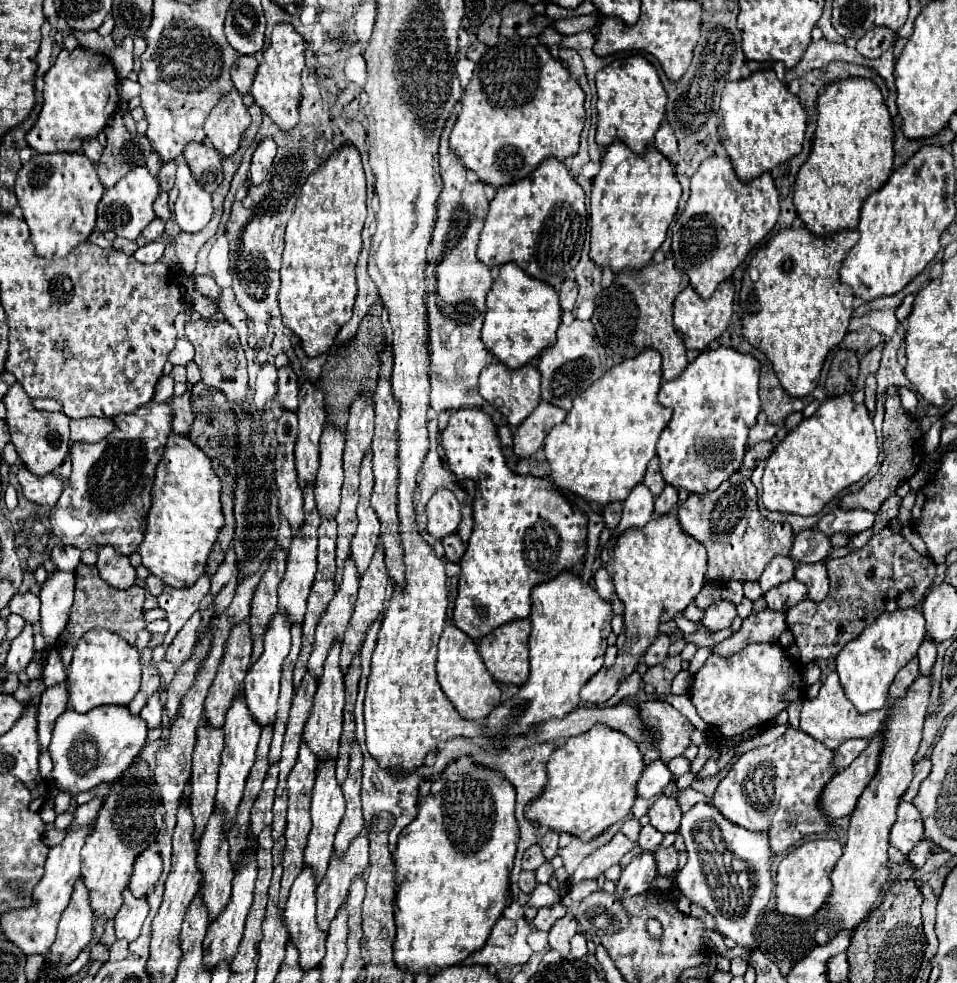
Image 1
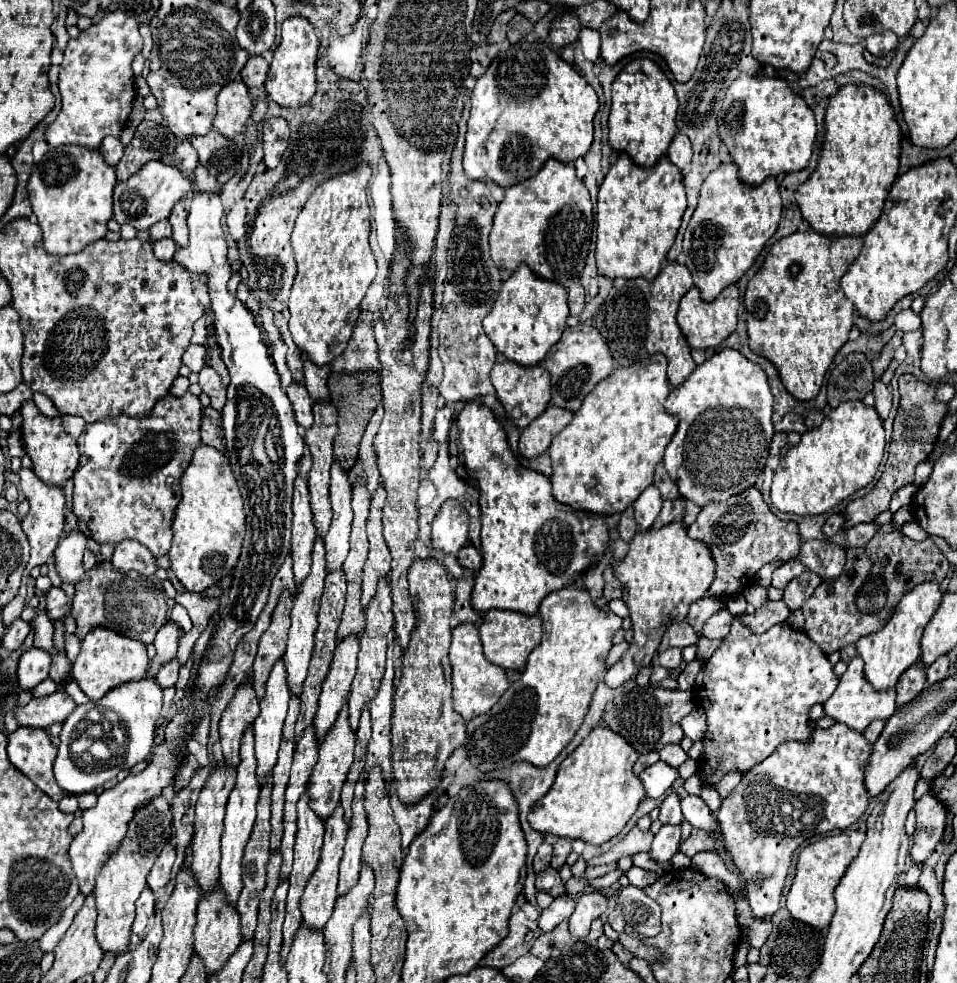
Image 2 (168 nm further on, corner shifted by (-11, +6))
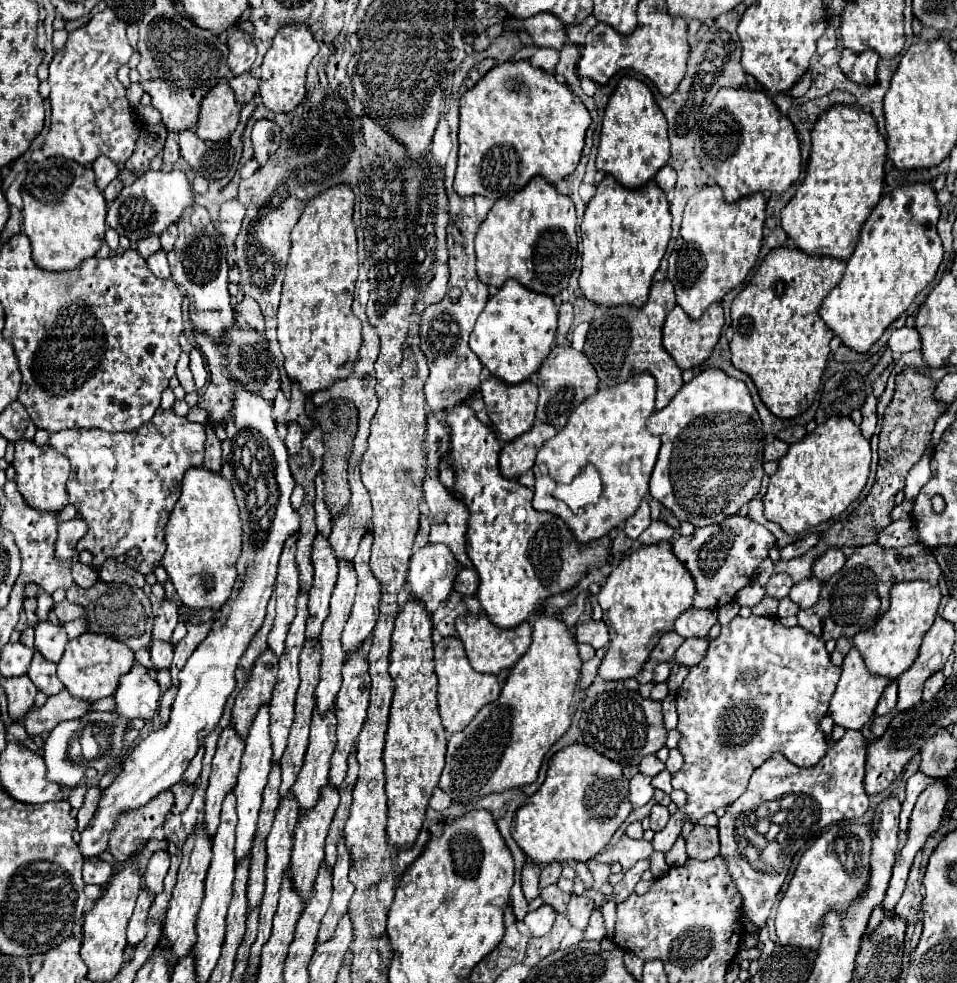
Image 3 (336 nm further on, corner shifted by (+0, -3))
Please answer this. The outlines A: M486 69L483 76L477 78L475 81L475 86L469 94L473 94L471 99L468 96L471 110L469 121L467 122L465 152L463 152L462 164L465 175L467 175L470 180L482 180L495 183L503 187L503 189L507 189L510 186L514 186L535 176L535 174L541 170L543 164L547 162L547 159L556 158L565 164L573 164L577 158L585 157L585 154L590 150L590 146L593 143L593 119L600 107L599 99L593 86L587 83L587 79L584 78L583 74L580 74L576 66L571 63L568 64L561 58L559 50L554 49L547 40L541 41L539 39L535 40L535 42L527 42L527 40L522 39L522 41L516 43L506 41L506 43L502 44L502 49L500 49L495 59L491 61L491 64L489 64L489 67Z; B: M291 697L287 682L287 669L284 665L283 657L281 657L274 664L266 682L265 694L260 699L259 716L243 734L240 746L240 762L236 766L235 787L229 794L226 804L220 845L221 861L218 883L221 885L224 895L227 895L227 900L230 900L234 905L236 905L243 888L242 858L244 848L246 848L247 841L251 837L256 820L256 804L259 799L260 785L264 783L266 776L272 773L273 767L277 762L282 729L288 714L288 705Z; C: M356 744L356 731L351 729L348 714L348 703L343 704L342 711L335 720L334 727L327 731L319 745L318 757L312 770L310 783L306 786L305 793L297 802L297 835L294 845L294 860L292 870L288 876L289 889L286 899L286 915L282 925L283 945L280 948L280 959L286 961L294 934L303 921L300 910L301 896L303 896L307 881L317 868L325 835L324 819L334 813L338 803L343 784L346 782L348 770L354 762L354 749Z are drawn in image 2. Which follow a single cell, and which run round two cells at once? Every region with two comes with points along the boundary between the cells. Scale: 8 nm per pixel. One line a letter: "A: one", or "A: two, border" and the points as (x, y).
A: one
B: two, border (251, 726), (254, 742), (255, 776), (261, 783)
C: two, border (309, 784), (307, 795), (311, 800), (310, 807), (323, 819)

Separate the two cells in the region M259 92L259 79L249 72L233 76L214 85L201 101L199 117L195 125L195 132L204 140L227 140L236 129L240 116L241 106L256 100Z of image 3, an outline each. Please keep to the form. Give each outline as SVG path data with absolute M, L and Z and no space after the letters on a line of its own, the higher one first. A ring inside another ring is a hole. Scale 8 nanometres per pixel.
M249 72L233 76L229 79L229 84L234 90L237 103L247 105L250 101L256 100L259 92L259 79L253 77Z
M229 80L218 82L201 101L195 132L204 140L227 140L239 123L240 109Z

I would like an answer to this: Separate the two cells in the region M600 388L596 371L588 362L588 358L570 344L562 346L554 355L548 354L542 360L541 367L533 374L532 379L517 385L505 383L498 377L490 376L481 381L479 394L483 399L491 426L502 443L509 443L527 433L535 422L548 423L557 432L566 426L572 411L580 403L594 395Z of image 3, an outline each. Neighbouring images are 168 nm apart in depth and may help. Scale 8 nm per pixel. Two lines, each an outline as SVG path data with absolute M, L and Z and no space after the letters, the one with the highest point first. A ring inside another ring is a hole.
M570 344L562 346L556 355L554 351L552 355L548 354L542 360L540 369L533 374L532 380L539 389L535 420L552 425L557 432L566 426L572 411L600 388L597 373L588 362L586 355Z
M490 376L485 381L481 381L478 392L481 394L486 405L485 409L491 426L497 432L497 436L499 436L499 440L502 443L509 443L516 439L516 437L527 433L535 424L539 389L532 379L512 385L505 383L502 379L498 379L498 377Z

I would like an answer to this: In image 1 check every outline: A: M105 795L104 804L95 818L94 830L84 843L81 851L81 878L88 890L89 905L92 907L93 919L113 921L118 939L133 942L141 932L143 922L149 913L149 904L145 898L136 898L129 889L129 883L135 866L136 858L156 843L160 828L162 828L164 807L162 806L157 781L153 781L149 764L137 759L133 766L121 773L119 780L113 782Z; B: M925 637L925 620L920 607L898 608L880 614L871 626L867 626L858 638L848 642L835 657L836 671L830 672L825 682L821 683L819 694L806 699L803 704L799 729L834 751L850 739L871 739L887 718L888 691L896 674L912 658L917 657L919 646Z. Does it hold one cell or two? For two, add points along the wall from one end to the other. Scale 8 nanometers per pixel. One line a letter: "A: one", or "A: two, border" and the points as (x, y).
A: two, border (128, 889), (122, 894), (122, 903), (113, 921)
B: two, border (836, 670), (845, 696), (860, 711), (865, 712), (886, 706)

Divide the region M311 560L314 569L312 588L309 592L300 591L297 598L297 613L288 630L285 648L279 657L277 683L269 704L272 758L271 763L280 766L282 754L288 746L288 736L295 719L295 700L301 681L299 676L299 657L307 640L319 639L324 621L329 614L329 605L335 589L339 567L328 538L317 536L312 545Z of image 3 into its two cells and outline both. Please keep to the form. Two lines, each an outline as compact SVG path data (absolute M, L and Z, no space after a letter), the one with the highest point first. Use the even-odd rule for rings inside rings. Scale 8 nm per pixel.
M317 536L312 545L311 560L314 569L312 588L308 594L308 619L306 640L319 639L324 621L329 614L329 605L335 589L339 567L328 538Z
M300 591L297 598L296 617L294 620L292 620L290 630L288 630L287 633L284 651L279 657L277 683L274 687L272 700L270 700L269 704L269 732L271 733L272 744L271 763L276 764L276 766L280 766L282 754L284 754L284 751L286 751L286 747L288 746L289 732L295 719L295 700L299 688L299 683L301 681L299 676L299 657L302 648L304 648L305 642L307 641L305 637L307 619L308 594L307 592Z

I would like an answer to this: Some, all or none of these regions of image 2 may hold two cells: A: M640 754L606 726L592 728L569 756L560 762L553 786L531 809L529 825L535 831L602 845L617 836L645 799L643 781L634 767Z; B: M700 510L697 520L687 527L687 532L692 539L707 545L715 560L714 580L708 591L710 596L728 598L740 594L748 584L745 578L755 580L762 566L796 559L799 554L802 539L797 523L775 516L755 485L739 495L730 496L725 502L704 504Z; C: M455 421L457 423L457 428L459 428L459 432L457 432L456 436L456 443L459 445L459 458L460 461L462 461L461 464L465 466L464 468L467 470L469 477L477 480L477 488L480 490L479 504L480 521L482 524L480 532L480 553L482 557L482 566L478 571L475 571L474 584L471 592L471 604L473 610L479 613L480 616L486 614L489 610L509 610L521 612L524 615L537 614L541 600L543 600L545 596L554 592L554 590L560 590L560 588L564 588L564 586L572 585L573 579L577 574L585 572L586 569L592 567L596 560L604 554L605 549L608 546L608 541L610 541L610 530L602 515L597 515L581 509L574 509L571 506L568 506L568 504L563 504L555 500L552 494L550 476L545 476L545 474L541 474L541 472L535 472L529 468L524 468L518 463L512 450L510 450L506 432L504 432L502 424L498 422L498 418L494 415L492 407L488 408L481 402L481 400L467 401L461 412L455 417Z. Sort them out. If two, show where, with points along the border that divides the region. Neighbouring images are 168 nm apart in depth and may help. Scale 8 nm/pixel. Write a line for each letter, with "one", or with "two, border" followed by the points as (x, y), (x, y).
A: one
B: one
C: one

